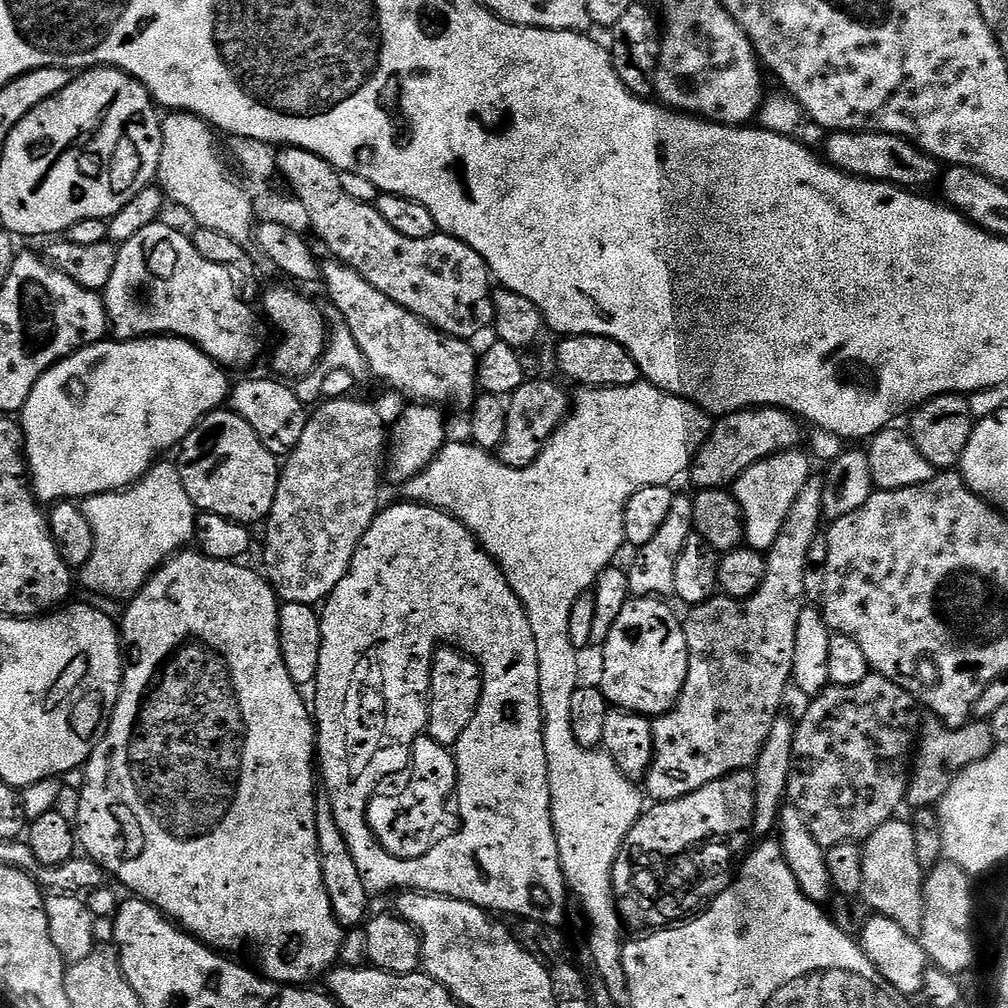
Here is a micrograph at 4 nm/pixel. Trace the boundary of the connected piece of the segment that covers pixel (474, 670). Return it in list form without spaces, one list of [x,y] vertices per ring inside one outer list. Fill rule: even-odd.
[[[450,646],[437,649],[432,659],[427,735],[444,747],[453,747],[476,713],[482,680],[480,668],[471,657]]]

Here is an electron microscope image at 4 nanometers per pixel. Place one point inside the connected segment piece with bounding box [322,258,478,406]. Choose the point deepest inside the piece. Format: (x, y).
(414, 358)

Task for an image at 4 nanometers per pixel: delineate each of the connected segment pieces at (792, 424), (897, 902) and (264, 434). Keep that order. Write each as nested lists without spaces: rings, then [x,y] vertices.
[[[754,408],[742,412],[730,412],[727,416],[721,416],[715,421],[714,427],[708,434],[708,440],[698,450],[698,454],[692,460],[690,477],[697,485],[697,489],[722,488],[727,489],[735,485],[736,479],[750,466],[762,462],[767,456],[773,456],[776,452],[790,452],[801,447],[800,439],[805,439],[801,421],[790,412],[782,408]]]
[[[907,819],[887,820],[874,834],[863,841],[862,890],[860,896],[875,915],[898,922],[906,934],[919,936],[924,932],[926,906],[924,905],[924,878],[926,870],[918,866],[916,829]]]
[[[280,378],[272,380],[240,380],[231,385],[226,401],[227,407],[270,450],[277,458],[287,457],[288,453],[293,452],[298,446],[298,438],[302,438],[302,430],[306,430],[309,409],[298,398],[295,387],[291,383],[285,382]]]

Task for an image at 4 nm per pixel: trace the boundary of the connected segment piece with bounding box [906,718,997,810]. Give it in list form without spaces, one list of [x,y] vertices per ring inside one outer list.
[[[932,718],[929,721],[918,733],[914,759],[910,765],[906,804],[912,810],[939,805],[956,775],[966,766],[986,758],[997,745],[991,723],[969,722],[960,728],[948,728],[938,719]]]

